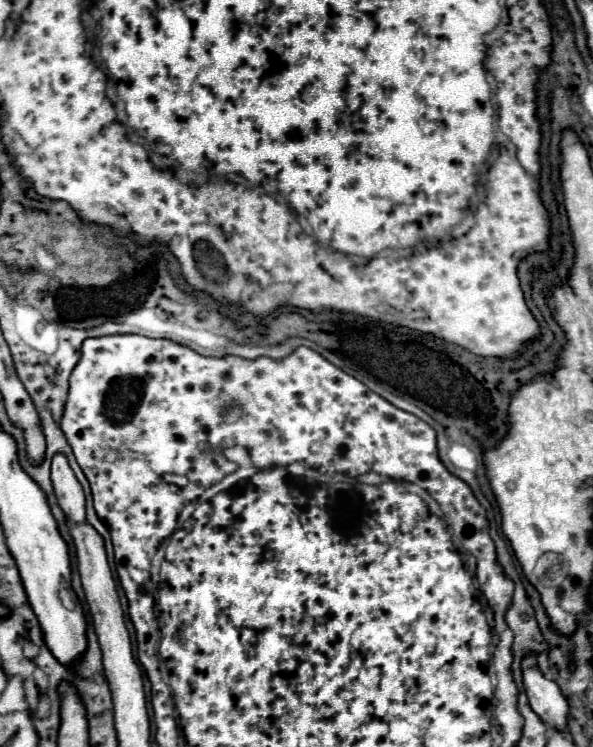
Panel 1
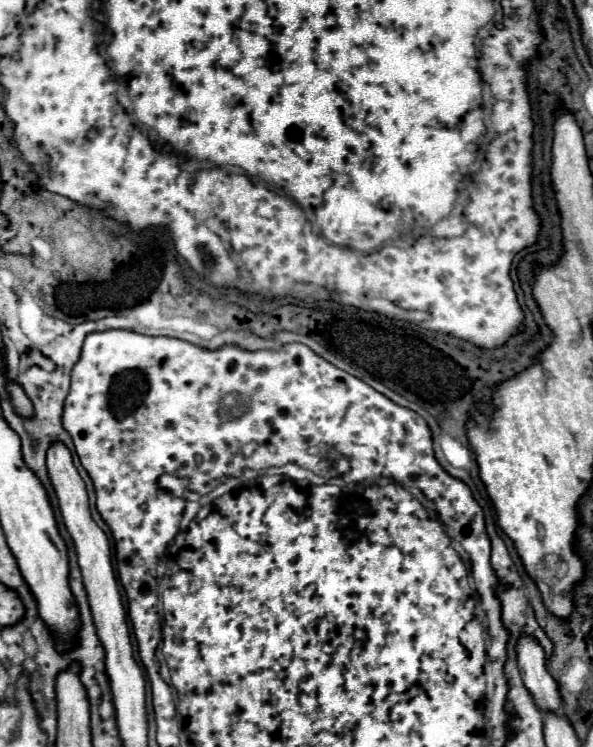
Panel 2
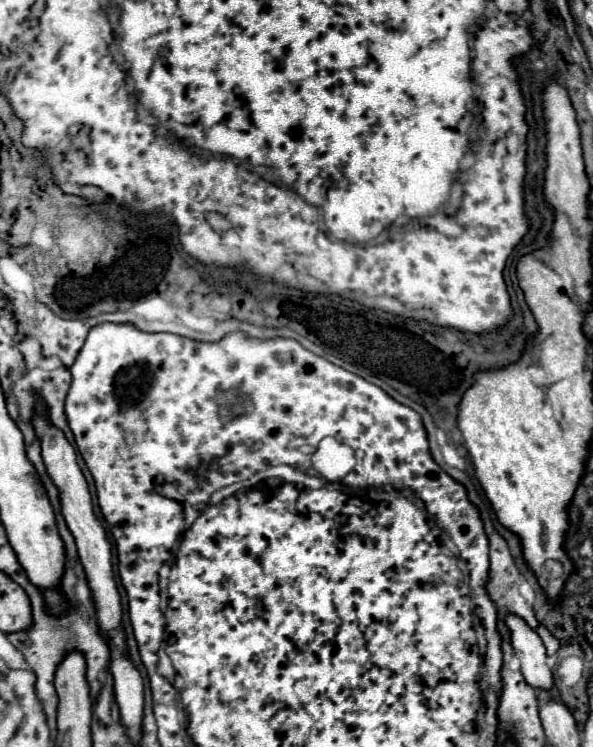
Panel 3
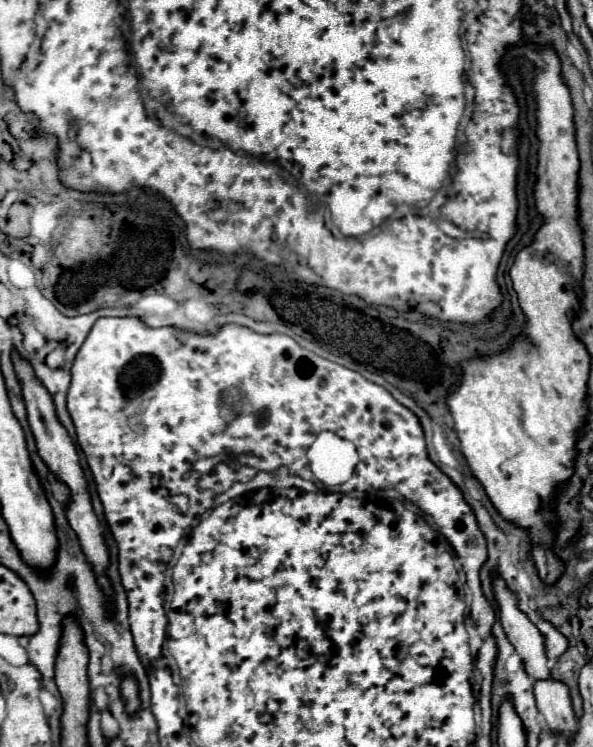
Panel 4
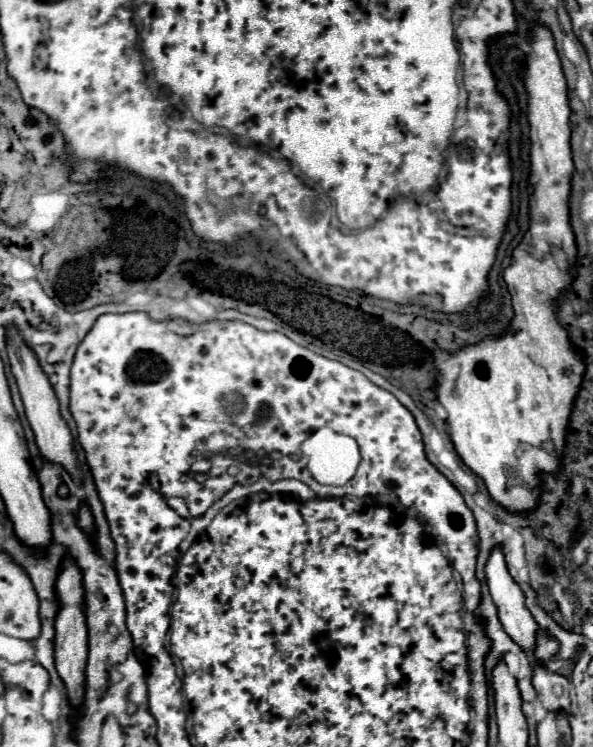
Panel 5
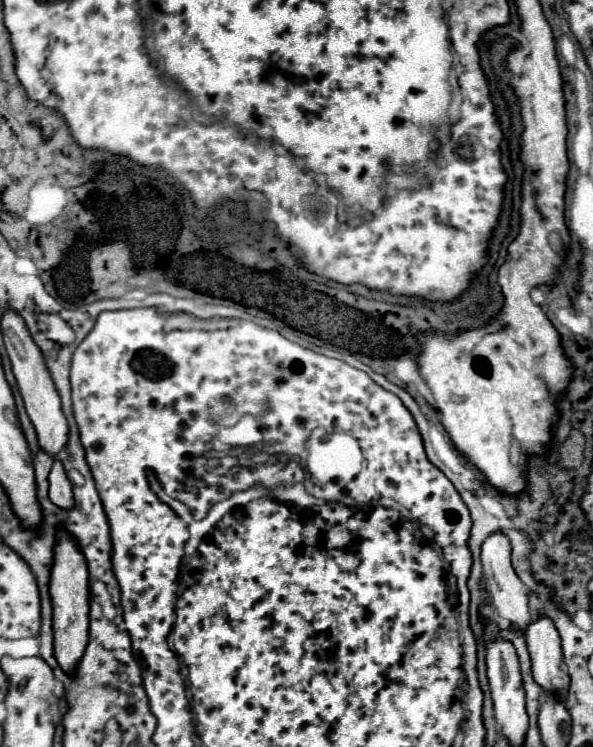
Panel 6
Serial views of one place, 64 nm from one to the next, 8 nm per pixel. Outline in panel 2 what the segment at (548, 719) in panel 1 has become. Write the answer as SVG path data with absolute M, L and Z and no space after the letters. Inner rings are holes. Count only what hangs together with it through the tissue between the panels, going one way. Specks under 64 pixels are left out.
M520 634L516 642L518 652L518 666L522 680L530 694L534 696L534 702L540 710L558 710L562 704L558 684L550 676L546 668L546 656L544 648L536 642L536 638L528 634Z

